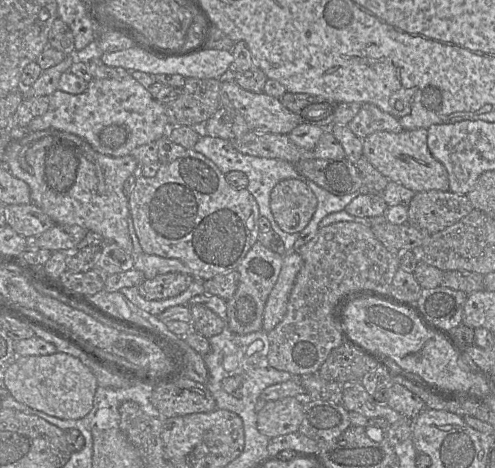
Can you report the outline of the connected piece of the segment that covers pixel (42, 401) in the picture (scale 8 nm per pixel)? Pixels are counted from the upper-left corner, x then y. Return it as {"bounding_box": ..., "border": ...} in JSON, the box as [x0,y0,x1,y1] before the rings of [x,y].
{"bounding_box":[2,352,98,420],"border":[[[63,352],[16,357],[2,370],[2,380],[18,402],[62,420],[85,417],[93,408],[98,387],[95,375],[78,358]]]}

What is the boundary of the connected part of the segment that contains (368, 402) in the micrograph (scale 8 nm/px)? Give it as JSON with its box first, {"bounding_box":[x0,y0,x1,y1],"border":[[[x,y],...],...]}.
{"bounding_box":[343,381,406,424],"border":[[[360,381],[343,383],[343,406],[346,410],[358,412],[368,419],[384,417],[390,424],[406,417],[395,411],[389,405],[381,405],[367,393]]]}

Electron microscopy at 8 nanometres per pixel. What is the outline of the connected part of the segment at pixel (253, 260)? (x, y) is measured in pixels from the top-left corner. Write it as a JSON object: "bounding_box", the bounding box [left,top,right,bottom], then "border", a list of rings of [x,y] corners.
{"bounding_box":[226,242,283,334],"border":[[[256,242],[237,267],[239,282],[233,296],[226,300],[226,326],[236,334],[248,334],[262,329],[263,311],[280,269],[283,256]]]}

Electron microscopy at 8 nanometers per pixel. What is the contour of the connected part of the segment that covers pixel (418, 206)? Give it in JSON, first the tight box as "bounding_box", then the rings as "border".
{"bounding_box":[407,190,473,234],"border":[[[439,190],[416,192],[408,206],[407,222],[432,234],[458,222],[473,209],[463,194]]]}

